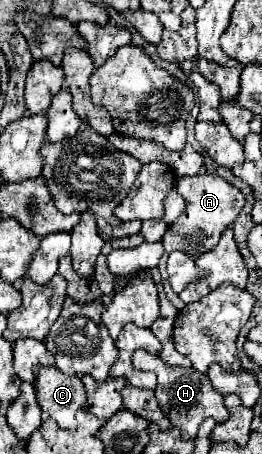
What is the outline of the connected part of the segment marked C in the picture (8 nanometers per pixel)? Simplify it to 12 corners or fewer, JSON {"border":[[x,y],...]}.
{"border":[[35,369],[37,401],[61,429],[85,405],[77,375]]}

